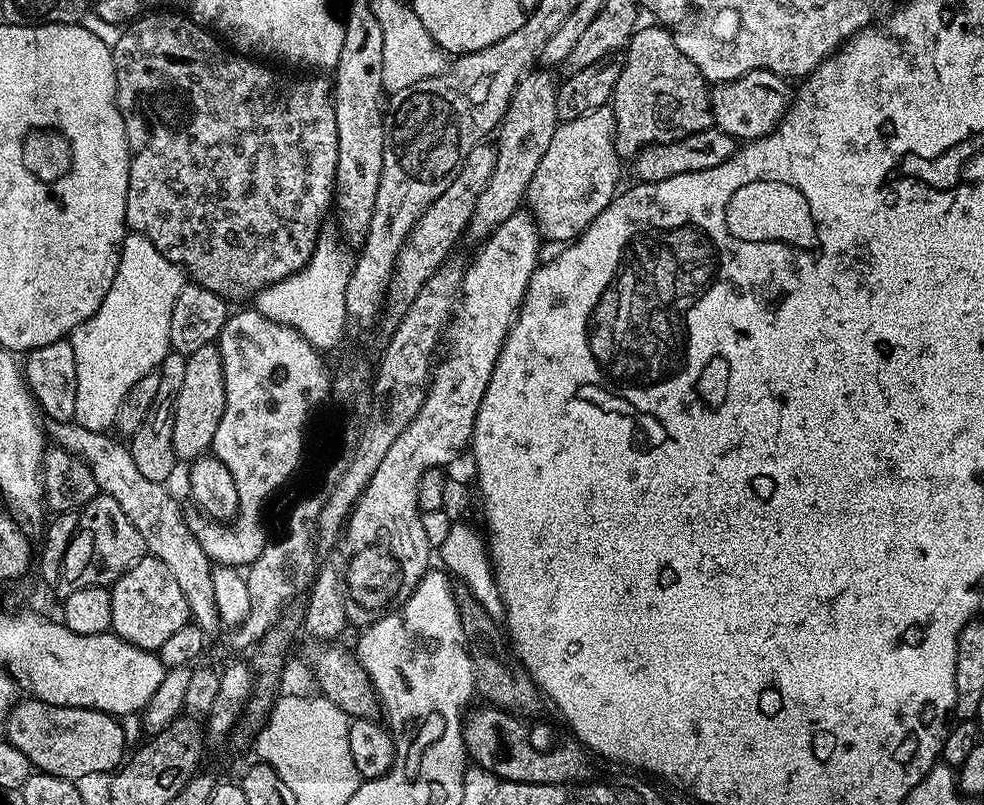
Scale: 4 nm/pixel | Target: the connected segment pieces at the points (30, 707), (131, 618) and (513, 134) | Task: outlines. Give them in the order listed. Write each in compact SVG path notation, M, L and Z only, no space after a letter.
M28 698L25 704L13 704L6 731L7 743L18 746L18 750L30 758L33 769L67 780L80 782L91 772L111 773L120 767L126 756L121 721L97 708L59 708Z
M145 555L133 568L126 570L126 574L117 578L110 591L111 631L142 650L159 653L162 642L189 623L186 597L175 582L174 574L150 555Z
M529 71L528 75L523 76L518 82L508 103L508 113L500 121L498 135L494 140L496 149L494 174L490 174L490 182L486 190L482 190L478 198L478 206L474 206L474 214L468 221L467 235L473 236L476 242L483 241L494 229L502 226L506 218L521 211L528 194L528 187L534 178L534 170L538 170L538 162L550 147L550 138L554 138L554 130L558 123L556 119L558 80L548 73L551 71L536 71Z

